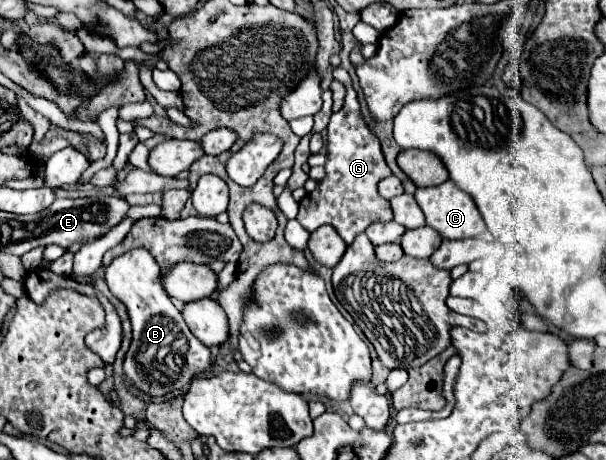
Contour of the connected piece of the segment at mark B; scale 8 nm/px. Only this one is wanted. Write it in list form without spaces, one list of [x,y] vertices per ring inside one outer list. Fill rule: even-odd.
[[[134,249],[134,251],[126,251],[126,255],[118,255],[108,267],[106,267],[106,281],[108,287],[112,291],[112,295],[116,295],[130,313],[132,319],[132,345],[126,353],[124,359],[124,371],[126,377],[144,393],[152,395],[152,397],[164,397],[166,393],[178,391],[182,387],[188,387],[190,379],[206,369],[210,369],[212,361],[210,361],[210,349],[204,347],[194,335],[192,331],[186,327],[182,313],[172,305],[168,293],[162,289],[162,285],[158,283],[158,275],[160,275],[160,267],[156,263],[156,259],[142,249]]]

